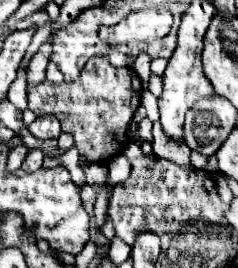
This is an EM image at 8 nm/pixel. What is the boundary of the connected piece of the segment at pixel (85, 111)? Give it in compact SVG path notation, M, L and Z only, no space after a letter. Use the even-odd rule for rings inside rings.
M95 56L81 70L77 82L49 84L41 82L29 92L29 110L37 116L55 114L61 122L61 130L73 134L75 146L81 156L91 162L107 162L119 154L119 146L125 144L127 126L141 104L141 82L129 68L115 68L107 60Z

